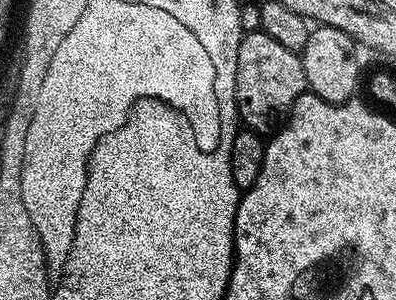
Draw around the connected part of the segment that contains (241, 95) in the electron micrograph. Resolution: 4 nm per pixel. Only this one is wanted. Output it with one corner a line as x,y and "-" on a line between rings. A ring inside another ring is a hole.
248,32
241,37
236,69
236,112
245,127
261,128
271,118
287,115
294,100
307,90
306,72
297,51
278,44
278,40
263,32

